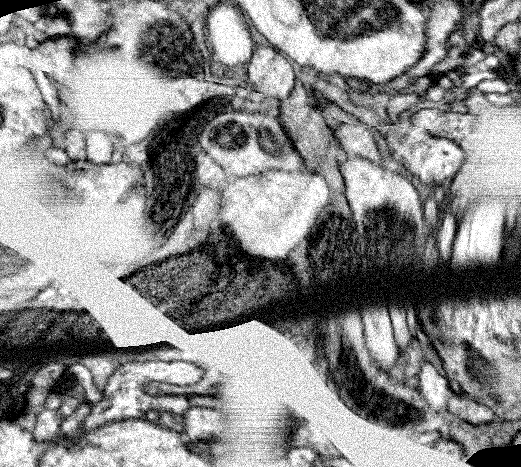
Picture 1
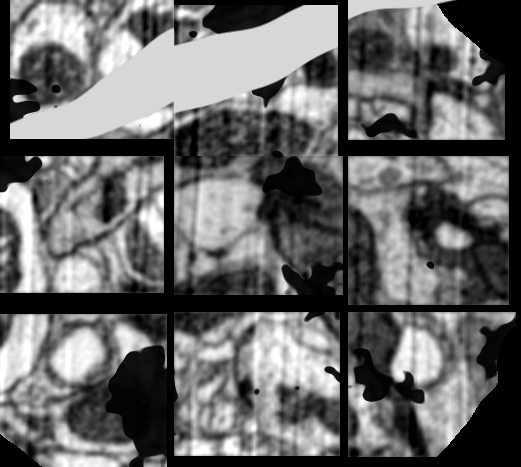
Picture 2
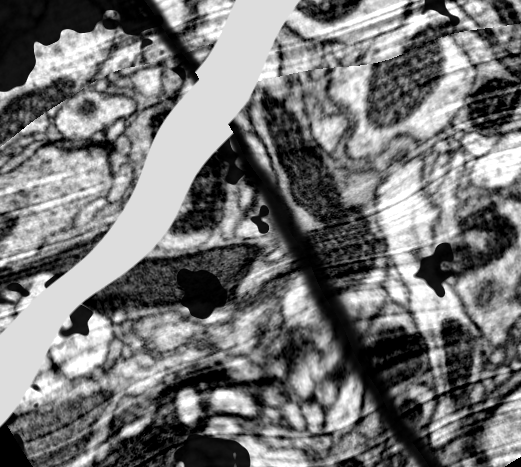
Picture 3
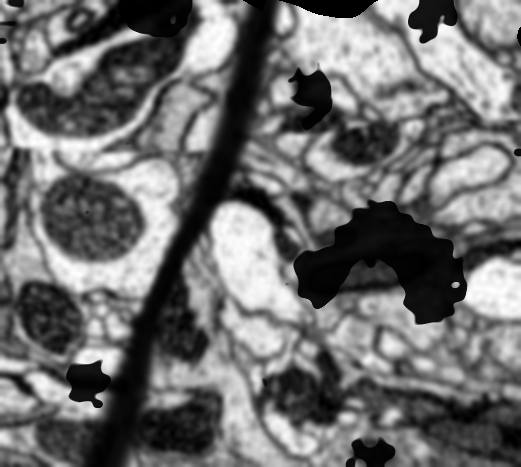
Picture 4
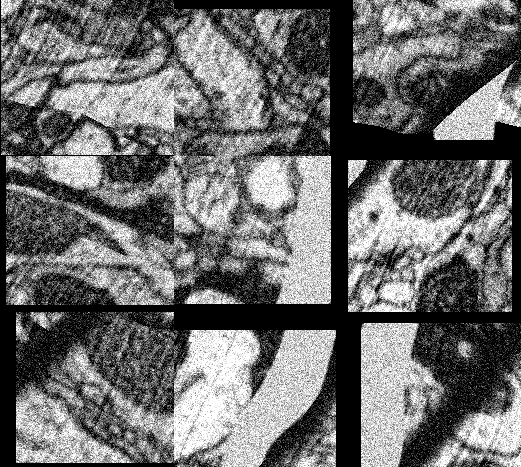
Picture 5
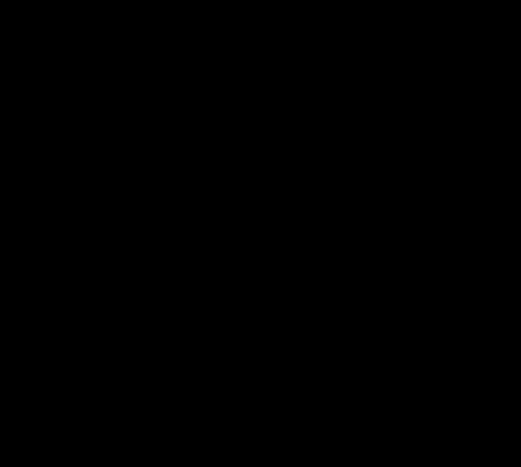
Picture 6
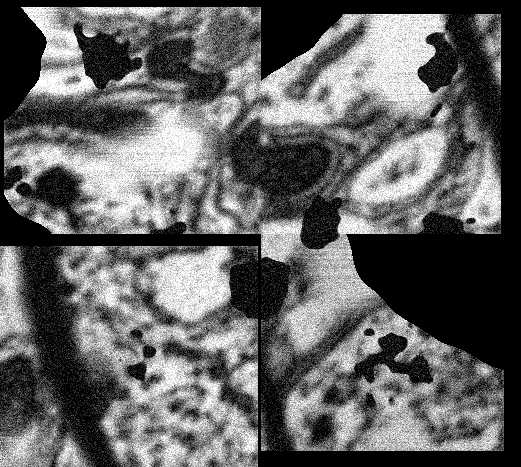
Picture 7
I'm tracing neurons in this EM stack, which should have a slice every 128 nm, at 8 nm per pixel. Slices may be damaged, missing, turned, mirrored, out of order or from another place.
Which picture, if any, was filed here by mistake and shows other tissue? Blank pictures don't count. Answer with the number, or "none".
7

